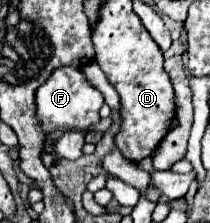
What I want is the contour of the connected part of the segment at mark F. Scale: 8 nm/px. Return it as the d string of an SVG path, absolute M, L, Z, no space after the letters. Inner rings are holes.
M61 66L37 88L35 92L35 116L45 136L67 128L69 132L87 132L91 124L101 120L99 110L103 106L103 94L87 80L81 68Z

